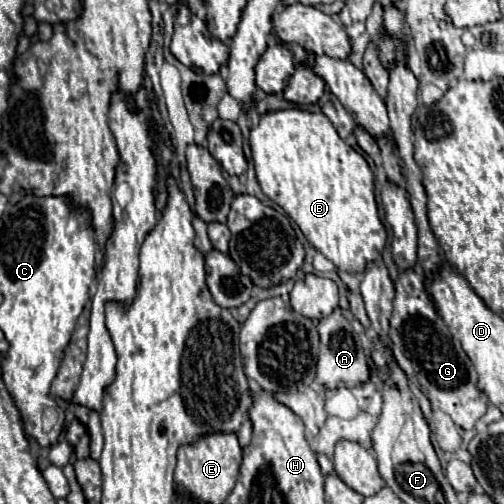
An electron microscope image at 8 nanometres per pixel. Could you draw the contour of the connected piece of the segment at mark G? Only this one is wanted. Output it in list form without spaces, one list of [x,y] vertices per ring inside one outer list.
[[[408,270],[398,276],[388,336],[392,340],[392,352],[398,366],[412,382],[420,384],[420,390],[428,396],[432,406],[444,410],[460,428],[472,430],[486,414],[490,402],[478,388],[478,372],[474,364],[462,350],[460,342],[452,338],[424,288],[424,276],[416,270]]]

